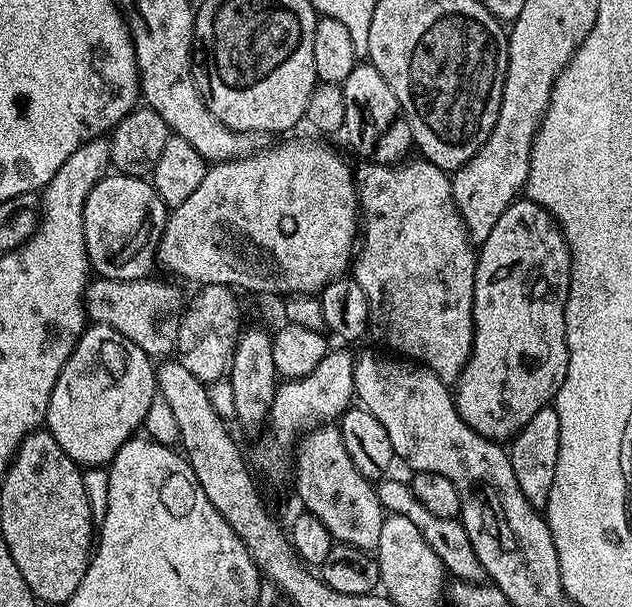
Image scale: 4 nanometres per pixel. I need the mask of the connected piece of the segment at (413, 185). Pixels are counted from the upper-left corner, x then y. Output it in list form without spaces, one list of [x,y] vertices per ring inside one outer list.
[[[404,159],[394,165],[363,163],[363,166],[357,169],[359,212],[361,214],[361,244],[353,257],[353,276],[357,283],[361,283],[361,291],[365,291],[365,299],[369,299],[370,336],[372,338],[375,336],[381,344],[388,345],[388,347],[383,346],[388,350],[394,351],[412,362],[424,365],[427,369],[431,369],[433,375],[437,375],[442,381],[454,383],[459,380],[459,372],[465,367],[473,347],[473,335],[475,334],[475,328],[473,327],[473,283],[475,282],[477,249],[467,233],[461,215],[457,211],[457,203],[453,199],[451,178],[448,170],[422,159],[411,160]]]

